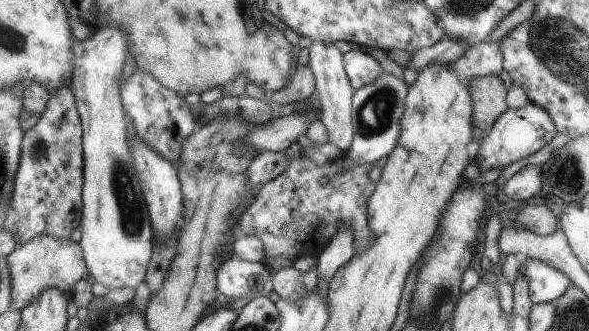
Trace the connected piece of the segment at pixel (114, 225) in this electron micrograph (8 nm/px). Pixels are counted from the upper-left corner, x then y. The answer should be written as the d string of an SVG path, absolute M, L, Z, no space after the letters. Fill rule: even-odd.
M116 25L103 26L91 39L77 40L73 46L74 70L71 87L77 98L77 107L81 112L85 136L85 184L83 186L83 215L80 226L81 240L85 259L96 282L109 289L136 288L145 282L148 265L153 257L154 238L149 206L143 193L141 178L135 169L135 160L131 153L128 124L124 120L125 106L121 95L122 70L124 62L130 56L129 36Z

